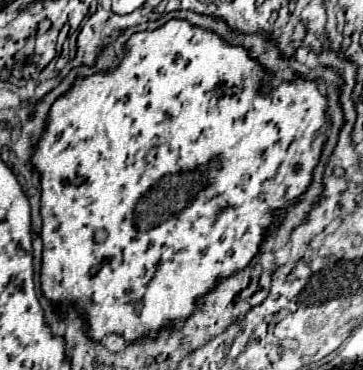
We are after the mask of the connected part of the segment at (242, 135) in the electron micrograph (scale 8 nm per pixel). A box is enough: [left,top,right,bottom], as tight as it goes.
[32,18,330,344]

